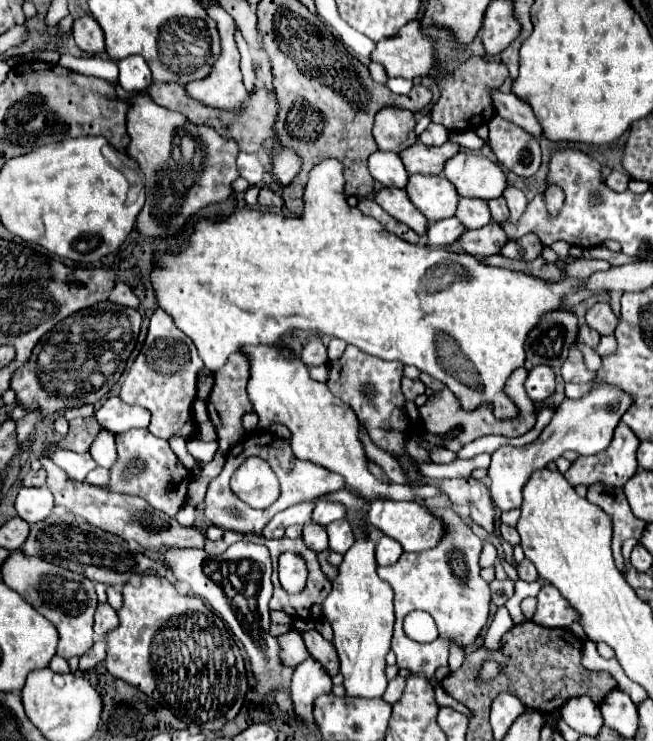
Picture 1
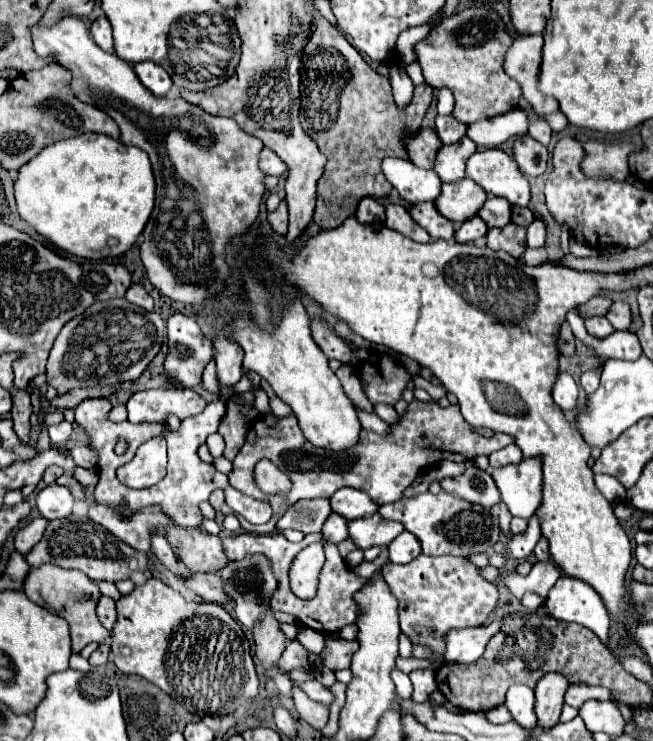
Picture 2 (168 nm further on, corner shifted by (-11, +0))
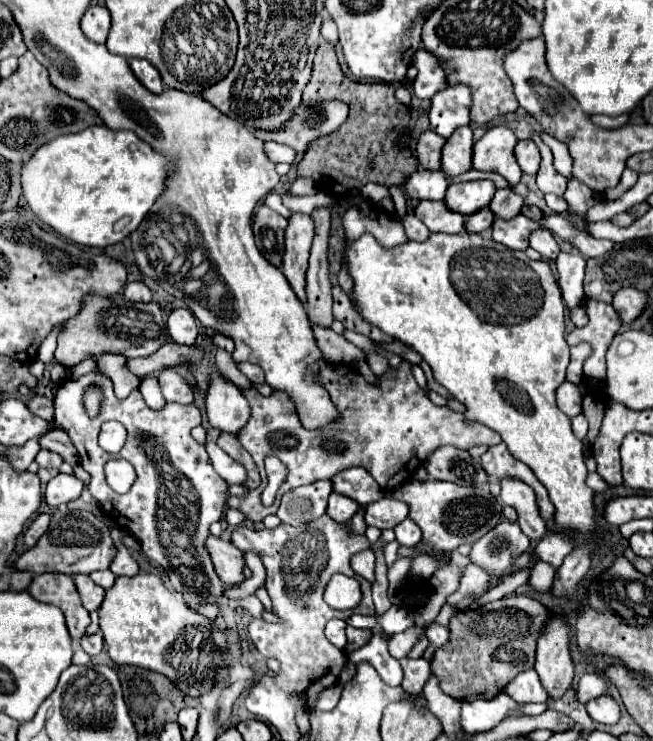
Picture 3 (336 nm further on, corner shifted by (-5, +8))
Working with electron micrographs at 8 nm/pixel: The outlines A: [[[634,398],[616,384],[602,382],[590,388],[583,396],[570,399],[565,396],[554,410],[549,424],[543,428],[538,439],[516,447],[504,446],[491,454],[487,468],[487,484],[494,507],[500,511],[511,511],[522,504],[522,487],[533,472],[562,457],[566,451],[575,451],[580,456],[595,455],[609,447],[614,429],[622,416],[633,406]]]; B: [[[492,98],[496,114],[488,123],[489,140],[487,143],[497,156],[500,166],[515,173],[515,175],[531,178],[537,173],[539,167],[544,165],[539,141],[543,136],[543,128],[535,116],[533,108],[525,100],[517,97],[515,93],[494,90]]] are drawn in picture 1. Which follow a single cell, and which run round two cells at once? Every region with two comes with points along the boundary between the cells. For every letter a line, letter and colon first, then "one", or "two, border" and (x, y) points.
A: one
B: two, border (495, 114), (526, 130), (538, 140)

